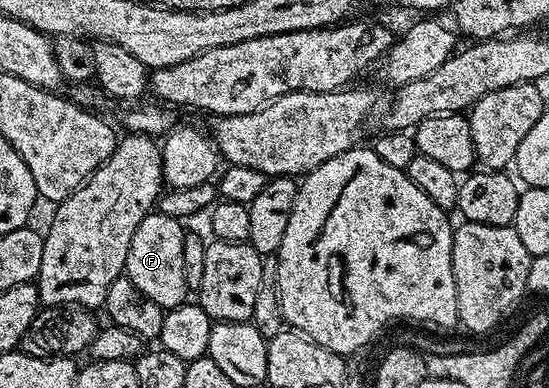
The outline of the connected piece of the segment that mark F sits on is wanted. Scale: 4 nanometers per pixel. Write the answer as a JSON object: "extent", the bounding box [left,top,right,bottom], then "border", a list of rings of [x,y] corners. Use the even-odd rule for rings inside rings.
{"extent":[125,211,189,309],"border":[[[152,211],[137,226],[137,234],[133,234],[133,242],[129,242],[129,258],[125,274],[149,298],[157,302],[163,309],[181,306],[188,299],[189,289],[185,282],[185,228],[173,216]]]}

